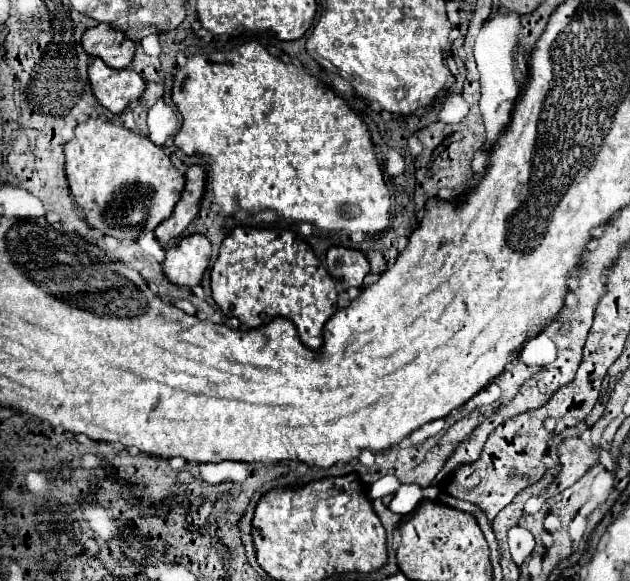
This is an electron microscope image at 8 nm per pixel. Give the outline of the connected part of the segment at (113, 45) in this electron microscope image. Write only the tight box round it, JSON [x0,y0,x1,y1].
[82,24,136,68]

